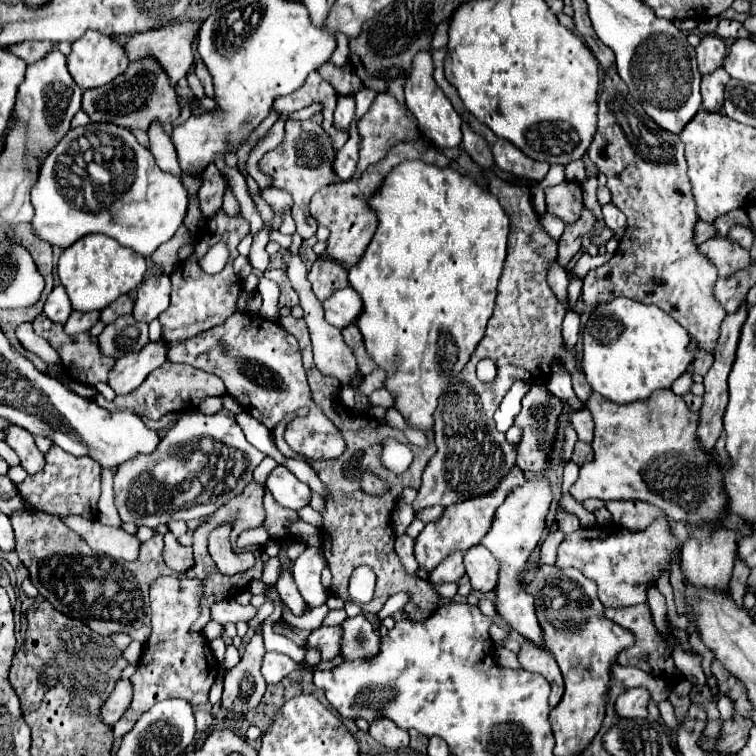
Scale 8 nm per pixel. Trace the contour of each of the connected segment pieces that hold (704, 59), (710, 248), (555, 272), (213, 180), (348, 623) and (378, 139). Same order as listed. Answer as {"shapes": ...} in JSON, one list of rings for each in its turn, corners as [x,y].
{"shapes":[[[[704,35],[700,39],[700,45],[696,47],[696,59],[698,59],[698,69],[702,75],[722,67],[724,57],[726,57],[726,47],[720,37]]],[[[712,237],[698,249],[712,261],[712,265],[716,265],[718,277],[732,277],[736,271],[746,269],[750,263],[750,253],[746,249],[722,237]]],[[[554,263],[554,265],[550,267],[550,271],[548,271],[548,285],[550,285],[550,289],[554,291],[554,295],[558,297],[558,301],[560,301],[566,309],[570,309],[568,291],[566,291],[566,287],[568,287],[568,273],[566,273],[564,269],[560,269],[558,263]]],[[[208,165],[208,169],[202,173],[202,187],[200,187],[200,205],[202,213],[206,217],[214,215],[218,207],[222,207],[222,195],[224,195],[224,179],[222,173],[216,169],[216,165]]],[[[364,615],[348,617],[342,623],[344,637],[340,647],[342,661],[350,663],[354,659],[372,659],[380,651],[380,637],[374,627],[364,619]]],[[[378,93],[374,103],[370,105],[370,109],[366,111],[366,115],[358,121],[358,129],[360,129],[360,137],[362,137],[360,161],[358,161],[356,173],[350,179],[357,180],[368,165],[378,163],[388,153],[388,149],[394,147],[396,143],[418,139],[420,133],[418,133],[418,129],[414,131],[414,121],[416,119],[408,111],[404,111],[394,97],[390,97],[388,93]]]]}

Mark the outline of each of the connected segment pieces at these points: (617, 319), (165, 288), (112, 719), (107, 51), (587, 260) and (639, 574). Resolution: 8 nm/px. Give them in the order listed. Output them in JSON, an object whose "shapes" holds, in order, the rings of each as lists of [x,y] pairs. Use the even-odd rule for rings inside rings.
{"shapes":[[[[616,297],[608,305],[596,305],[590,313],[582,331],[582,373],[588,385],[606,399],[644,401],[654,389],[668,389],[688,369],[692,361],[688,343],[688,331],[660,307]]],[[[166,273],[146,277],[136,291],[136,303],[134,303],[136,321],[150,323],[164,309],[168,309],[170,289],[172,289],[170,287],[170,277]]],[[[120,679],[116,683],[116,689],[112,691],[112,695],[108,697],[108,701],[102,707],[102,713],[100,713],[102,721],[108,725],[114,725],[124,715],[130,701],[132,701],[132,683],[130,683],[130,679]]],[[[86,31],[72,43],[68,71],[78,87],[92,89],[110,83],[128,67],[128,55],[118,39],[100,31]]],[[[609,253],[596,255],[594,257],[585,254],[577,261],[577,264],[572,270],[572,275],[582,280],[586,276],[586,272],[604,265],[612,256],[613,255]]],[[[652,521],[648,529],[632,533],[618,525],[596,529],[598,537],[590,537],[588,529],[578,529],[564,537],[558,547],[556,567],[574,567],[598,585],[598,597],[606,607],[622,609],[648,601],[648,589],[656,583],[662,573],[670,573],[674,557],[680,557],[680,541],[668,533],[668,521]],[[616,529],[616,531],[610,531]]]]}

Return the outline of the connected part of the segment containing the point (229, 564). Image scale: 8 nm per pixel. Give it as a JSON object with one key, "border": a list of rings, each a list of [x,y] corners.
{"border":[[[224,523],[218,529],[214,529],[210,533],[208,539],[208,551],[210,557],[214,559],[214,563],[218,565],[218,569],[224,575],[236,575],[236,573],[244,573],[246,569],[250,569],[254,565],[254,555],[248,551],[234,551],[230,545],[230,525]]]}

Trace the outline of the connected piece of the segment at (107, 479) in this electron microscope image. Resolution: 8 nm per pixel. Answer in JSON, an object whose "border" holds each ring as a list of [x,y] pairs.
{"border":[[[102,469],[102,495],[98,501],[98,521],[104,525],[120,527],[120,517],[114,507],[114,491],[112,491],[112,475],[108,469]]]}

